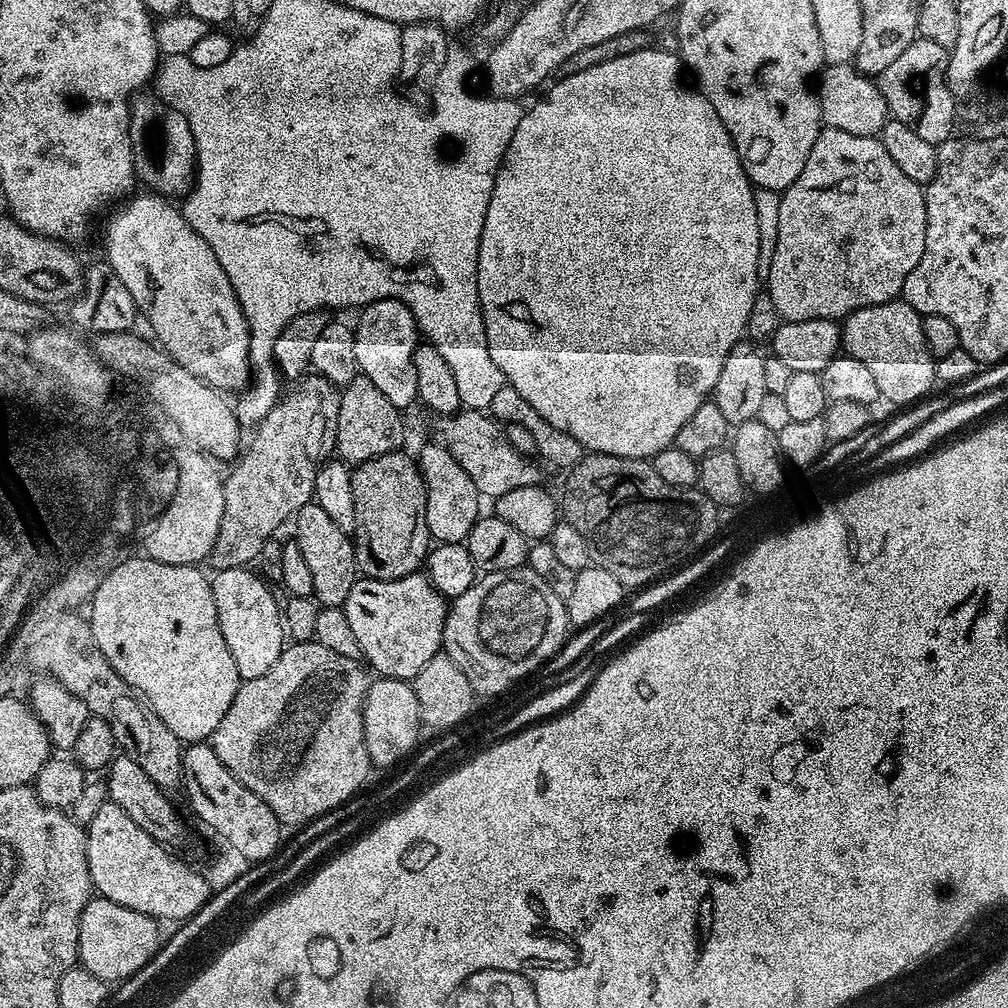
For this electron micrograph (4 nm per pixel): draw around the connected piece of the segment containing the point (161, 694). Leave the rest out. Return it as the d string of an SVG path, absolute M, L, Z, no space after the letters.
M144 554L139 555L133 555L122 562L120 566L115 567L110 574L106 575L102 584L98 586L97 592L93 594L91 625L94 642L98 642L98 650L102 650L102 654L106 654L106 662L110 662L110 666L114 666L114 670L128 683L128 687L142 697L145 705L152 709L155 716L162 718L162 722L166 722L166 726L170 726L170 730L178 739L182 742L207 741L218 726L218 722L222 722L226 710L230 710L230 702L234 702L234 694L238 694L242 683L238 674L238 666L234 666L234 658L230 654L230 650L226 646L226 638L222 638L222 630L218 626L218 614L214 606L212 585L209 577L207 575L204 577L199 572L201 570L199 567L190 564L167 564L166 562L150 560Z

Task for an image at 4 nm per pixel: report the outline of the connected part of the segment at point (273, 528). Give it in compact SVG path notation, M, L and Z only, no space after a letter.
M308 374L303 377L295 385L293 392L288 392L277 399L276 404L270 410L270 414L266 414L266 418L261 424L255 425L252 436L252 441L247 441L246 447L239 453L238 459L231 465L232 473L223 477L224 481L224 505L222 506L222 526L218 538L212 547L212 555L210 557L210 564L213 564L213 569L219 570L221 568L242 568L252 563L259 557L262 546L266 546L268 540L273 539L277 535L276 531L283 526L284 523L291 521L295 517L298 510L302 510L302 506L313 503L314 500L314 482L315 476L318 474L322 462L327 461L329 457L336 451L336 435L338 434L338 415L336 415L336 396L341 392L337 385L332 384L325 376L317 376L315 374Z

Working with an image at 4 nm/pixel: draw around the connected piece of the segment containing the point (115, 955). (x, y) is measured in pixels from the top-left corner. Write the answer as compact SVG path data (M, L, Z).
M93 898L82 910L82 918L78 926L78 960L83 968L90 970L94 978L102 978L105 982L123 982L138 971L143 970L151 959L155 958L162 945L160 938L161 925L146 914L138 914L138 910L130 910L126 906L118 906L118 902L110 902L103 898Z

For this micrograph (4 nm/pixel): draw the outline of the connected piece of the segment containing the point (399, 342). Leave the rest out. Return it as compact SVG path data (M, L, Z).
M375 300L359 309L358 316L360 321L354 324L354 358L359 375L370 378L396 408L407 410L418 400L418 370L412 365L418 343L414 314L401 300Z

